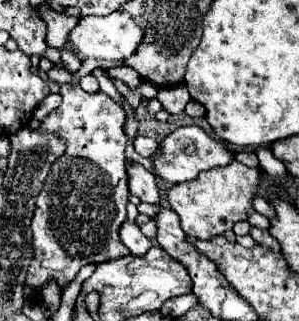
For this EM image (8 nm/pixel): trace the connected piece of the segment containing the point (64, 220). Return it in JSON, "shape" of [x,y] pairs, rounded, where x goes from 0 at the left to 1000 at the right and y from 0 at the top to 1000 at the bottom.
{"shape":[[[211,262],[204,268],[211,324],[177,343],[137,386],[130,405],[144,411],[184,411],[204,430],[224,436],[224,480],[171,517],[171,542],[157,548],[157,567],[144,573],[144,592],[124,617],[117,673],[104,692],[110,717],[110,816],[90,847],[90,891],[110,897],[110,910],[130,910],[157,879],[184,872],[204,897],[217,897],[231,879],[251,872],[258,847],[284,822],[331,822],[358,810],[385,810],[405,798],[438,791],[405,741],[398,741],[398,704],[418,692],[425,660],[425,492],[418,492],[418,417],[411,417],[411,380],[418,349],[411,336],[378,318],[358,293],[291,293],[271,280],[264,262]]]}

